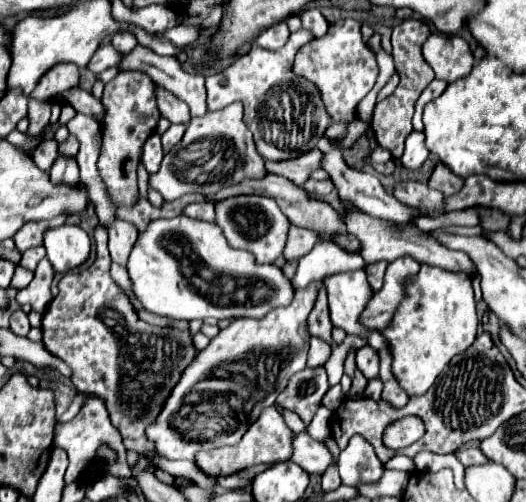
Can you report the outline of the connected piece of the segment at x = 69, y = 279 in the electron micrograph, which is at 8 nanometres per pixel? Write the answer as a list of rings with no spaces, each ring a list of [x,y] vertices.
[[[96,225],[94,241],[96,261],[88,269],[66,273],[60,279],[60,293],[52,299],[42,319],[44,347],[72,369],[70,379],[78,389],[72,405],[58,421],[72,419],[88,395],[98,395],[104,399],[114,427],[122,433],[124,447],[146,455],[154,451],[154,445],[146,439],[144,429],[160,413],[160,405],[164,405],[196,349],[190,333],[174,327],[154,327],[138,317],[130,297],[110,275],[112,259],[104,225]]]

